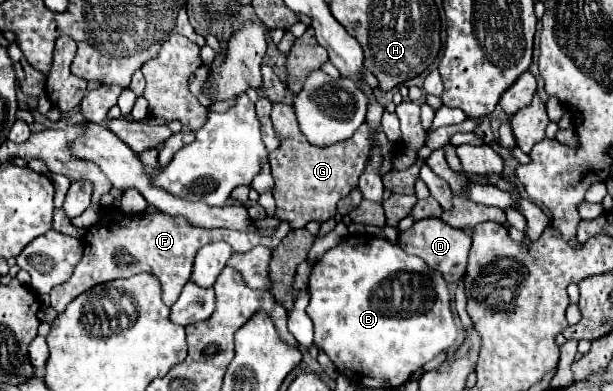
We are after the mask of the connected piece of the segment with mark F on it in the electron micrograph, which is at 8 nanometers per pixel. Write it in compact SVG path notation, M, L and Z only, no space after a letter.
M115 207L101 209L101 219L95 225L91 225L89 233L85 233L83 237L83 257L77 263L73 275L69 277L67 283L61 283L59 287L51 289L51 307L61 313L75 297L85 293L93 285L107 283L107 281L121 279L121 277L131 277L141 271L149 271L161 281L163 301L167 305L173 305L183 285L191 279L191 267L193 267L195 253L205 243L225 241L233 247L235 253L245 253L259 243L275 249L289 231L291 227L287 221L281 221L277 231L267 237L267 235L243 233L243 231L231 231L231 229L197 229L197 227L191 227L185 219L165 217L163 213L125 215Z

